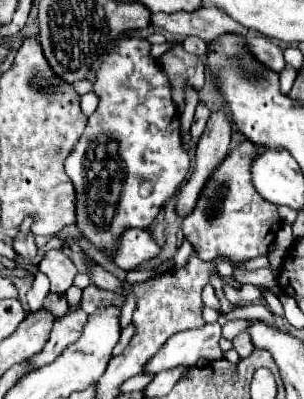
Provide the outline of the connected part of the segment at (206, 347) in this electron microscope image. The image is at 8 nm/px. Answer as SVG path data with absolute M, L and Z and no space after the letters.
M213 324L211 330L183 330L181 334L173 334L173 338L169 338L169 342L165 342L165 346L161 346L161 350L145 364L143 372L159 374L177 366L195 366L199 358L221 358L223 350L219 348L219 338L219 324Z

